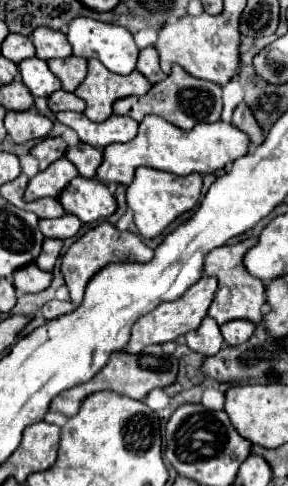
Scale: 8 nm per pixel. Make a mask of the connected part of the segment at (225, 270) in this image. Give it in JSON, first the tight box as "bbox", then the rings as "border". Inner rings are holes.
{"bbox":[205,238,267,326],"border":[[[247,238],[237,244],[231,244],[231,246],[219,246],[219,248],[211,250],[205,260],[205,274],[215,276],[219,280],[219,290],[208,310],[208,315],[215,318],[219,326],[225,322],[231,322],[231,320],[249,320],[253,324],[259,324],[263,320],[263,310],[265,310],[263,306],[267,302],[265,286],[263,286],[263,282],[259,282],[259,278],[251,276],[247,272],[247,268],[243,266],[245,252],[249,248],[253,248],[255,244],[257,244],[257,238]]]}

